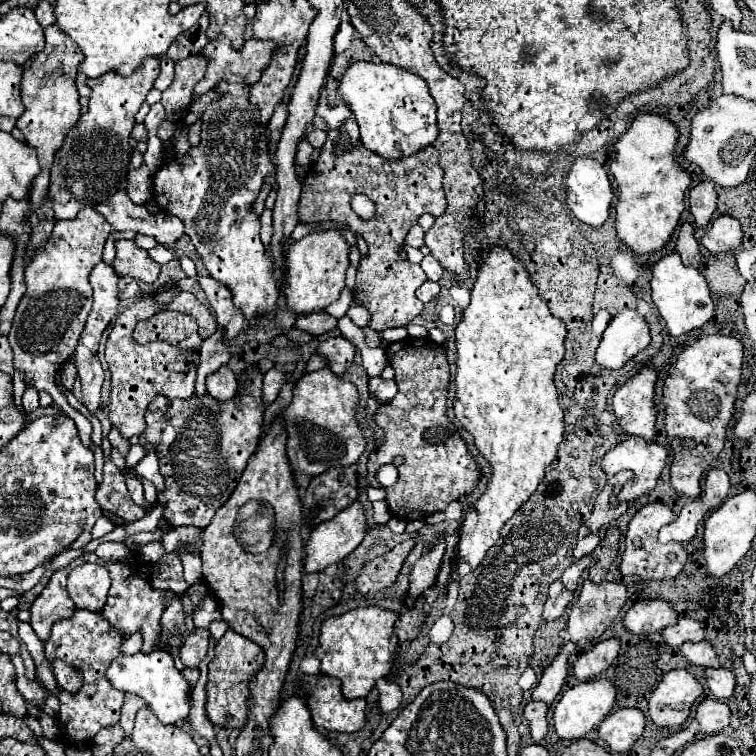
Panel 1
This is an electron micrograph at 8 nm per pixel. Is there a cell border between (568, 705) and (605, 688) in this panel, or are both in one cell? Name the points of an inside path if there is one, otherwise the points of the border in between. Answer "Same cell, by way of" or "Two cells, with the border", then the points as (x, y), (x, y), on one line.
Same cell, by way of (586, 700)

